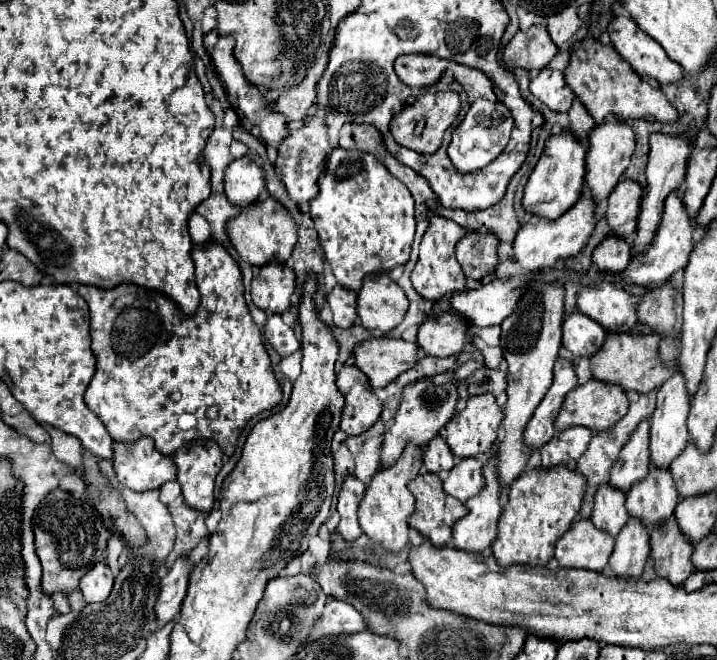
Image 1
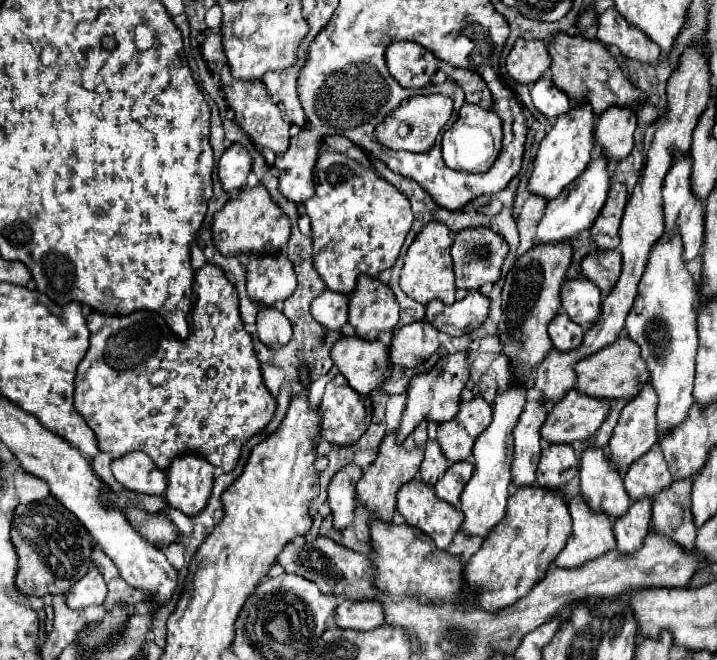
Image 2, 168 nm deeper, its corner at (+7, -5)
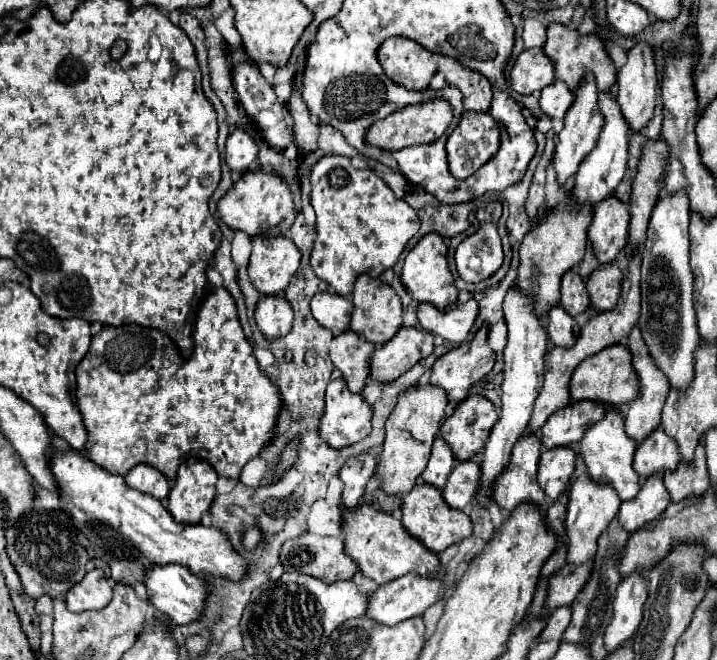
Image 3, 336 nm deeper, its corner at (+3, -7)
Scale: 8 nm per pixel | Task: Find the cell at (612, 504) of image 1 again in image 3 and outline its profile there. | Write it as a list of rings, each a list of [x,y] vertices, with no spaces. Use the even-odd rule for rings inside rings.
[[[608,410],[606,416],[600,422],[596,422],[596,426],[592,426],[592,430],[588,430],[588,434],[584,434],[580,456],[586,462],[588,474],[596,482],[614,486],[620,500],[632,500],[640,490],[640,478],[638,478],[636,470],[632,468],[634,452],[636,452],[636,442],[634,442],[634,438],[628,438],[628,434],[624,430],[622,412]]]

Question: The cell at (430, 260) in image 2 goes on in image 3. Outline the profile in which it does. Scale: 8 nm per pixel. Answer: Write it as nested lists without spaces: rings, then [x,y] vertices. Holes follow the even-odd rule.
[[[428,234],[424,236],[406,256],[404,266],[402,266],[402,284],[406,286],[406,290],[412,294],[412,298],[416,298],[418,302],[428,302],[440,310],[444,310],[446,306],[454,304],[458,300],[458,288],[454,286],[454,278],[448,270],[448,262],[446,262],[446,252],[448,246],[444,242],[444,238],[440,238],[440,234]]]

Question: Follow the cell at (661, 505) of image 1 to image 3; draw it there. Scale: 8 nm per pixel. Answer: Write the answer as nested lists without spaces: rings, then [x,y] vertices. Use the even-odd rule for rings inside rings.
[[[658,426],[646,440],[638,446],[634,454],[634,470],[640,478],[648,478],[656,472],[674,470],[680,462],[680,452],[676,442]]]

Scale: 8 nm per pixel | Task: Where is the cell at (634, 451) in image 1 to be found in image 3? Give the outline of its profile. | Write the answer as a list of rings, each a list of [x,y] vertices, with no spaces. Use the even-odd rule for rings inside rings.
[[[634,326],[632,332],[630,332],[630,336],[628,336],[628,348],[632,352],[632,366],[634,366],[634,372],[638,376],[638,382],[640,382],[640,392],[628,404],[628,412],[626,412],[626,434],[640,444],[660,424],[660,414],[662,414],[662,406],[664,406],[664,400],[668,396],[670,384],[668,384],[666,376],[654,364],[654,358],[648,354],[646,342],[644,342],[638,326]]]

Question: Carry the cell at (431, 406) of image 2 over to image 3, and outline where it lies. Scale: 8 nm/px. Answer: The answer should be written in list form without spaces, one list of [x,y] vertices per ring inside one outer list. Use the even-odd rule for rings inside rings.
[[[484,324],[470,342],[460,344],[458,348],[446,352],[444,356],[440,356],[434,366],[432,366],[432,376],[430,376],[430,384],[432,386],[440,386],[446,390],[448,400],[454,402],[462,402],[468,396],[468,390],[472,384],[476,384],[478,380],[482,380],[494,366],[496,362],[496,352],[488,346],[488,326]]]

